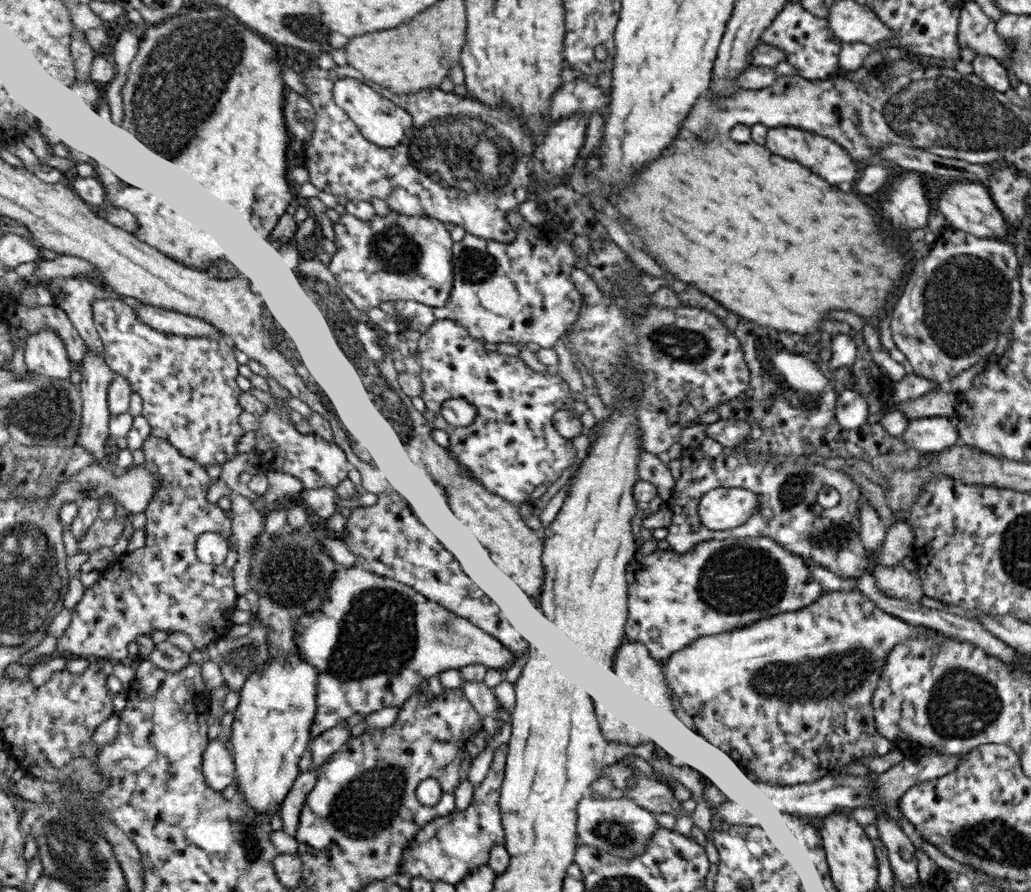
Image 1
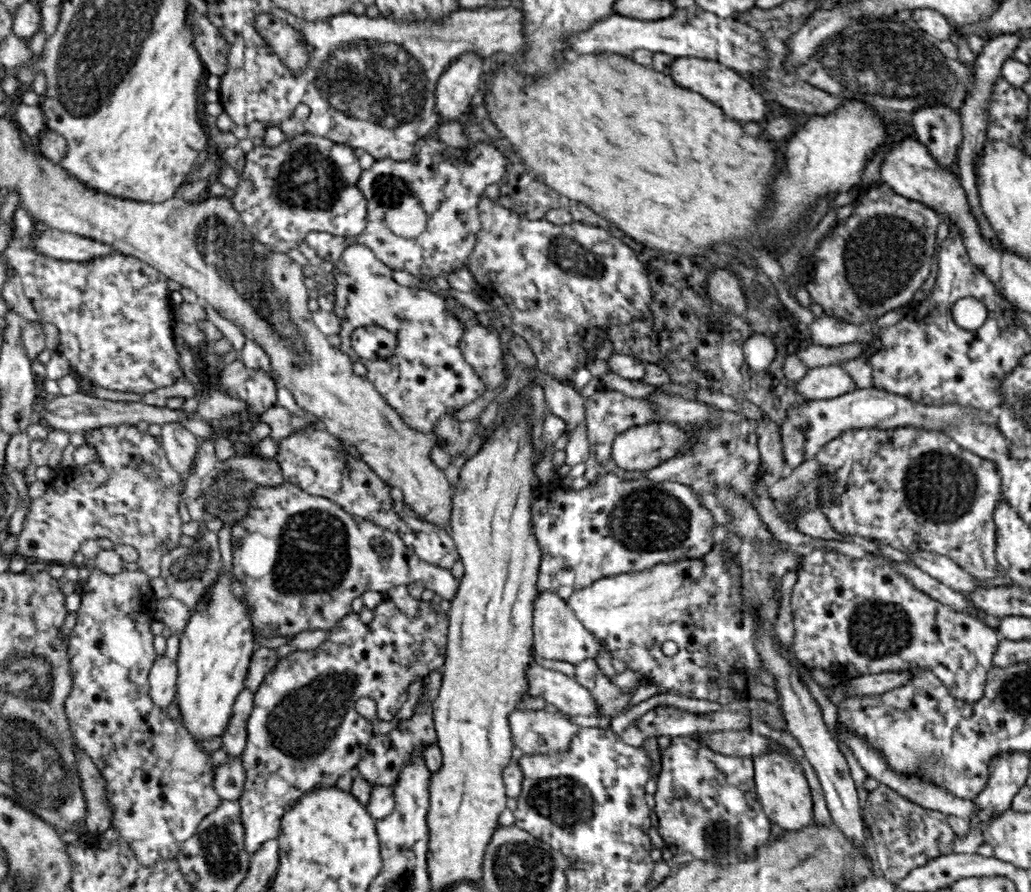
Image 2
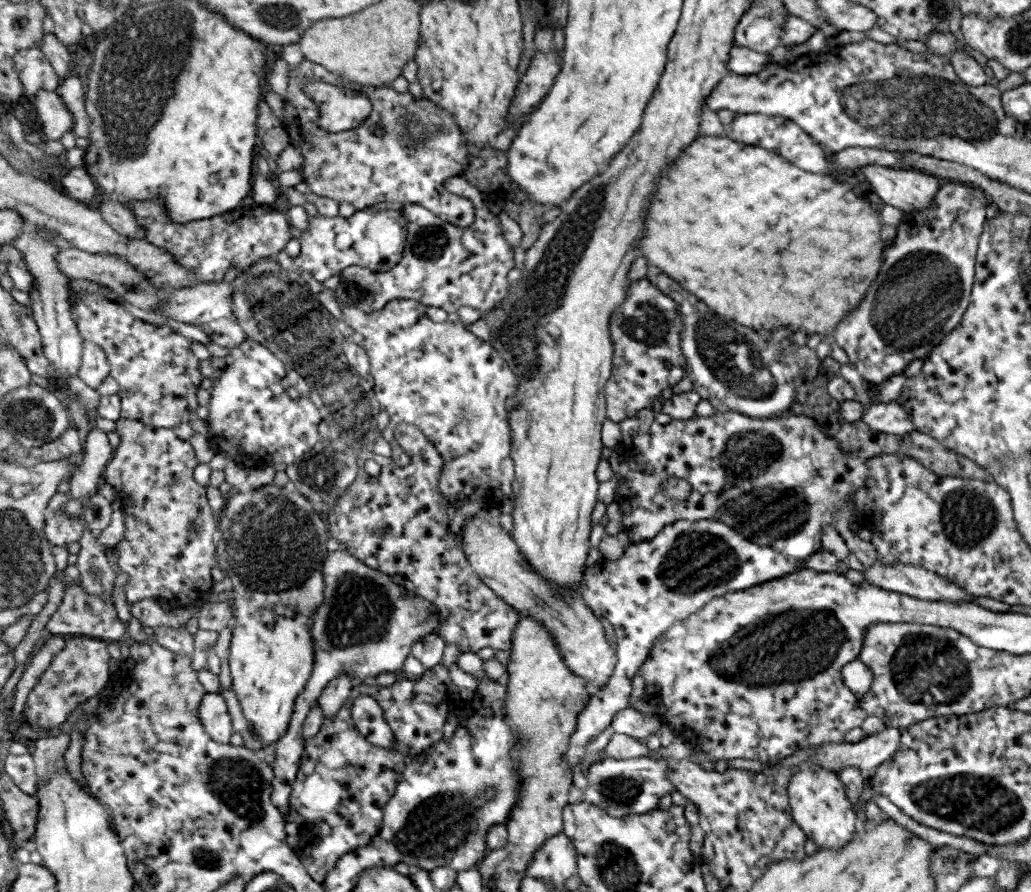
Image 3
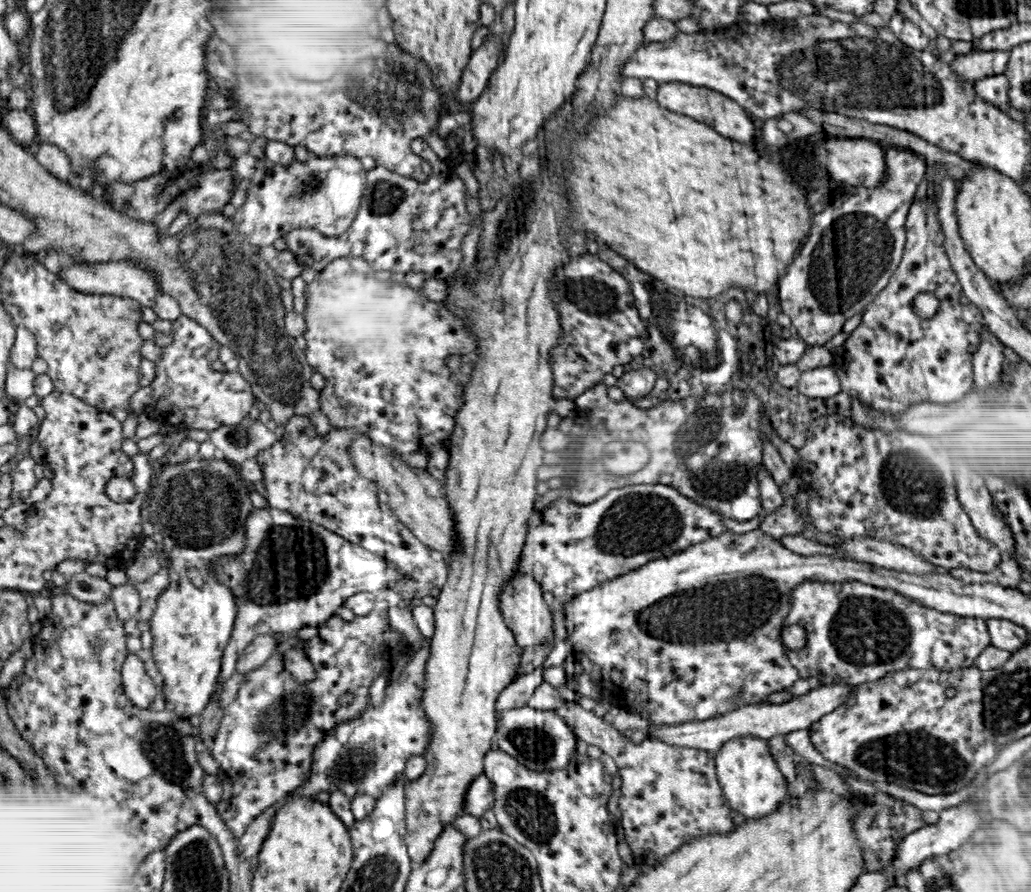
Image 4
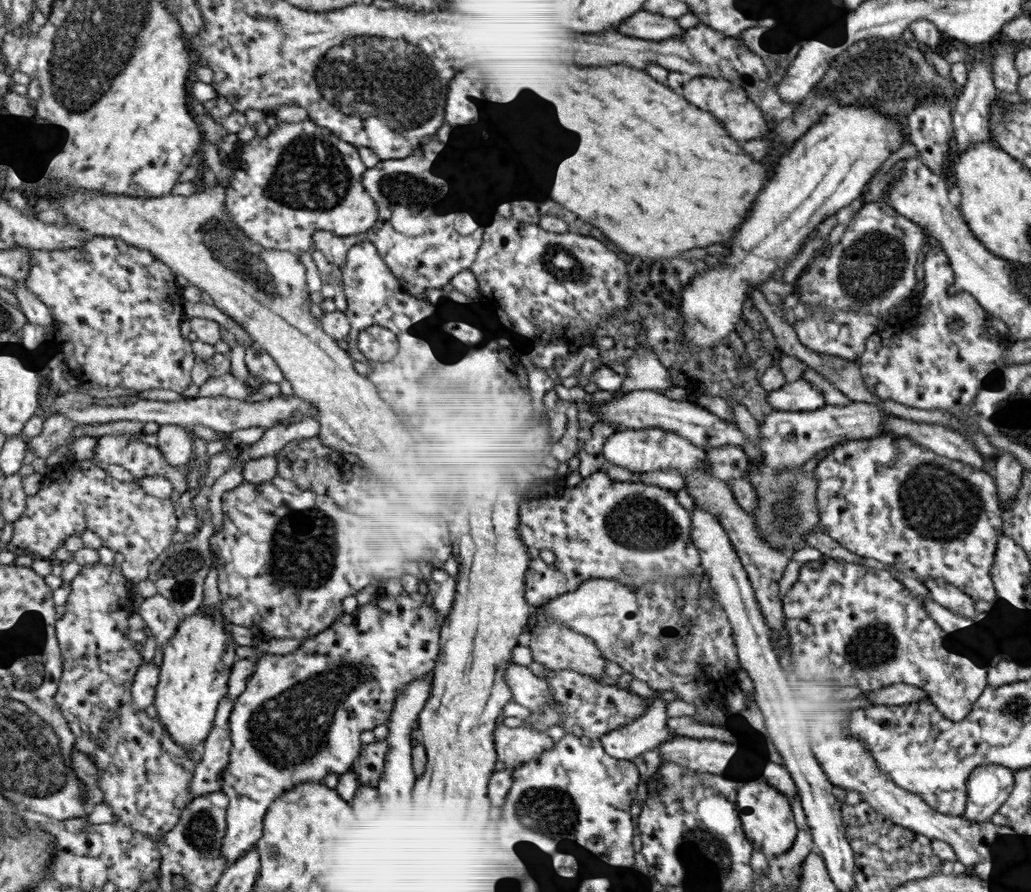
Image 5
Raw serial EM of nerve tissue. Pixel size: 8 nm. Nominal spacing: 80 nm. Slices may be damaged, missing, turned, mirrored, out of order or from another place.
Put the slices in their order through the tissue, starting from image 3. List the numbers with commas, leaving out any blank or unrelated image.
3, 4, 1, 2, 5

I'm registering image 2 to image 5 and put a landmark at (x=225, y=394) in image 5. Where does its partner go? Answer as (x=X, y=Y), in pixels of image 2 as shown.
(x=224, y=397)

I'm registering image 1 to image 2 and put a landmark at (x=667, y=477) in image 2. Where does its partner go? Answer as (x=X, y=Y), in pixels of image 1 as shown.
(x=757, y=536)

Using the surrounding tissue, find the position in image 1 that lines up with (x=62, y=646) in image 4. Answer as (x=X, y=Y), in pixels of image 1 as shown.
(x=145, y=723)

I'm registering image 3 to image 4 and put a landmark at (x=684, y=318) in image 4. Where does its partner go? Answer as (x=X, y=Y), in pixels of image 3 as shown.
(x=727, y=342)

